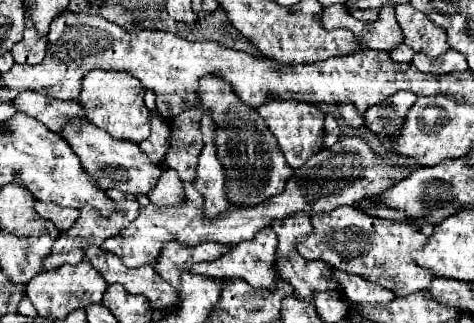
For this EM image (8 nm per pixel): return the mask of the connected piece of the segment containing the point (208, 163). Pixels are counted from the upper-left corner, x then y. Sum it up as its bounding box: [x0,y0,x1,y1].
[195,113,235,219]

